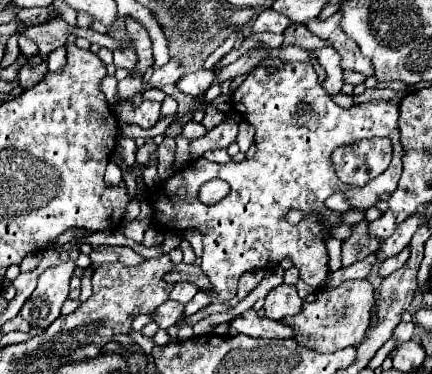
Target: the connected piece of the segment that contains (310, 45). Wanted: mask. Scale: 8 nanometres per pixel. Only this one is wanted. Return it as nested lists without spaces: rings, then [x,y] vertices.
[[[291,25],[285,33],[283,45],[299,45],[303,49],[317,49],[317,47],[327,47],[327,41],[315,37],[305,25]]]

